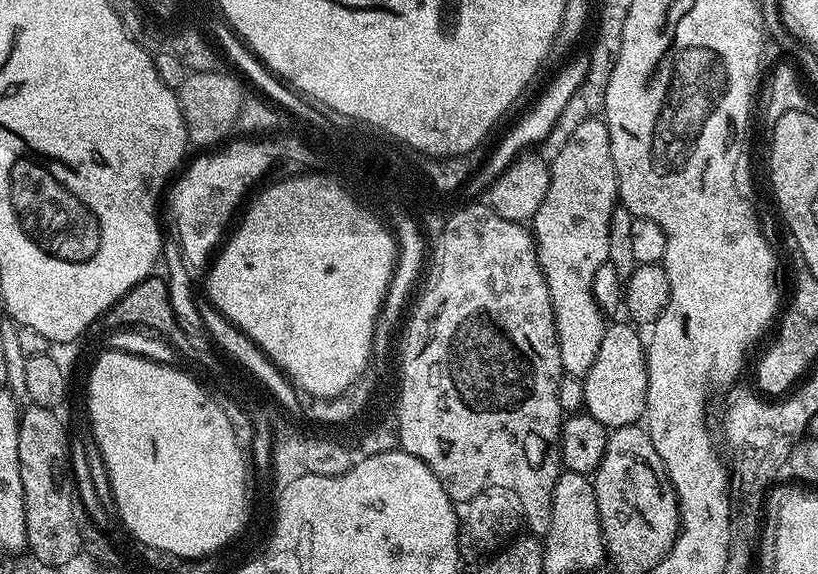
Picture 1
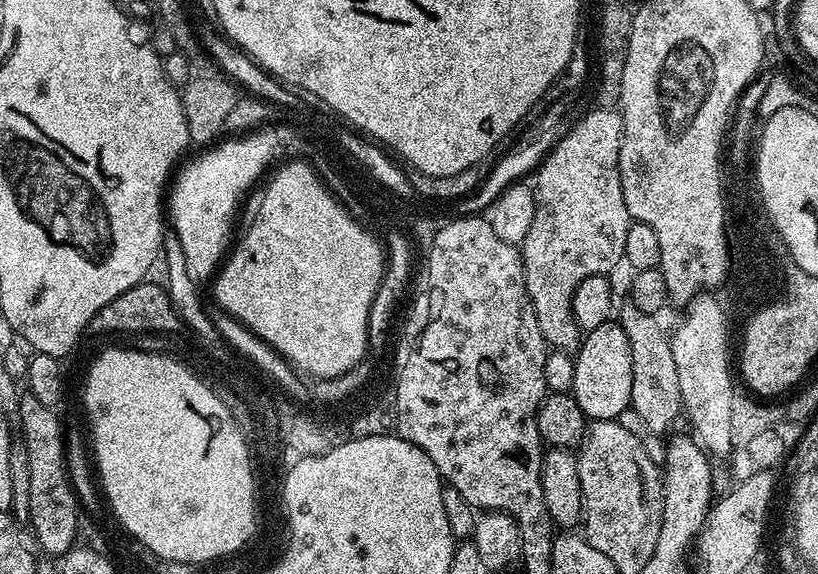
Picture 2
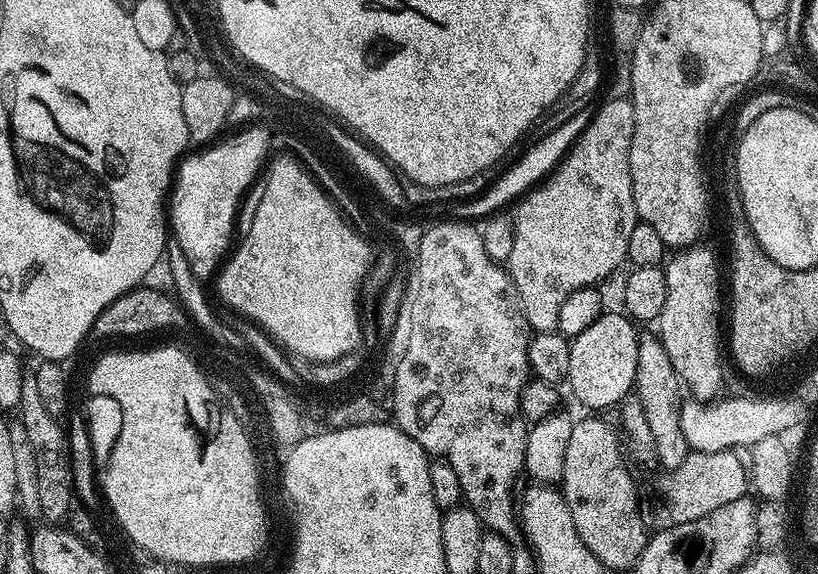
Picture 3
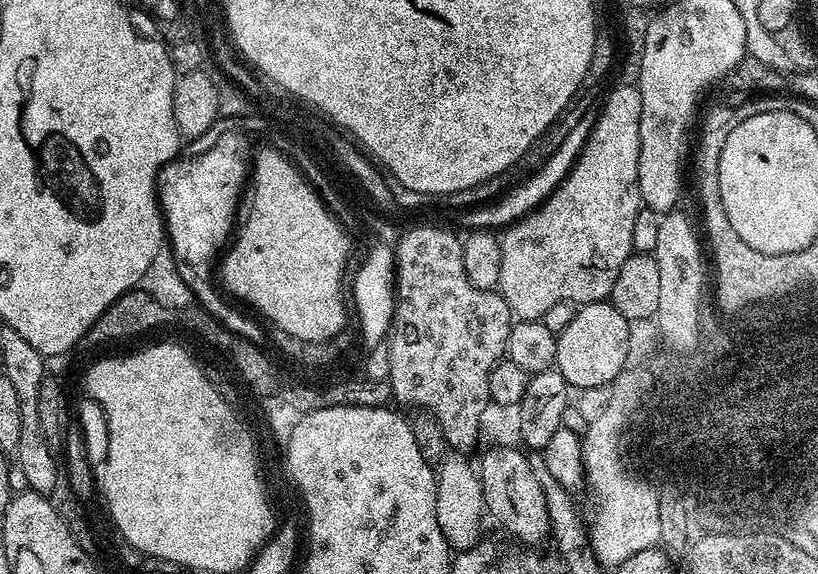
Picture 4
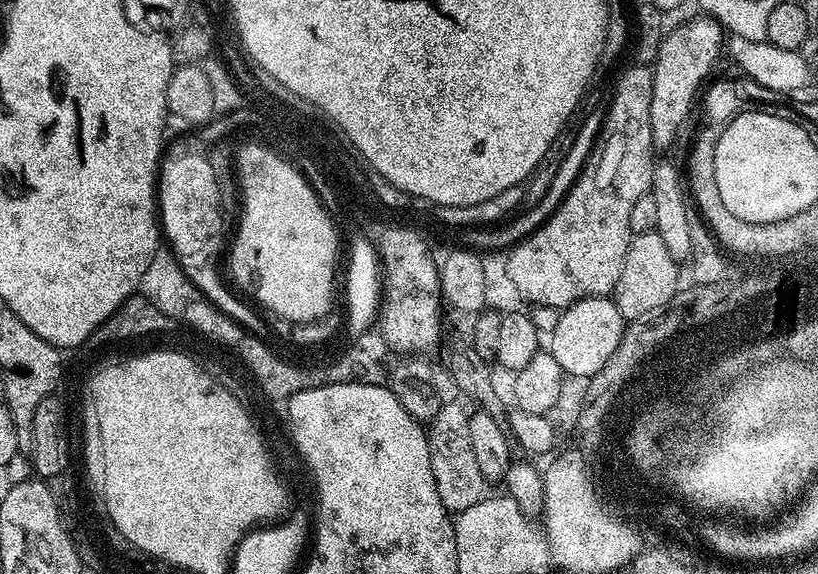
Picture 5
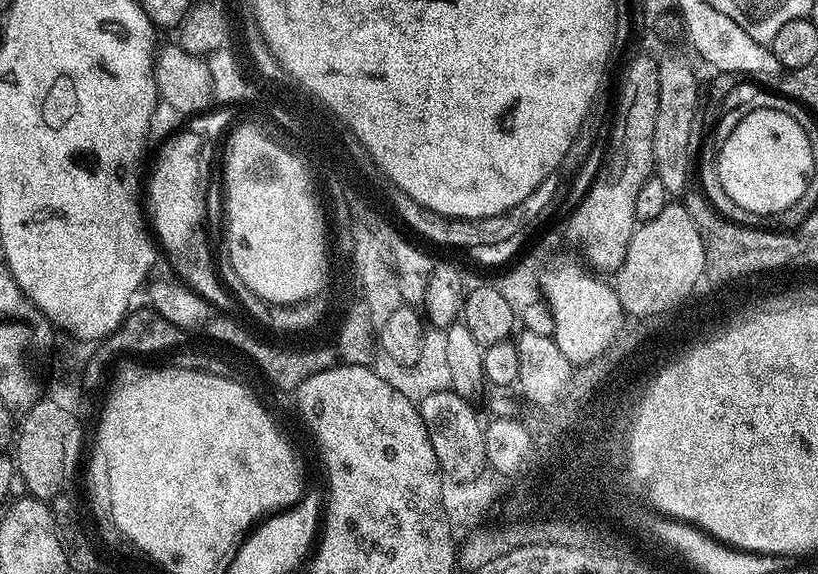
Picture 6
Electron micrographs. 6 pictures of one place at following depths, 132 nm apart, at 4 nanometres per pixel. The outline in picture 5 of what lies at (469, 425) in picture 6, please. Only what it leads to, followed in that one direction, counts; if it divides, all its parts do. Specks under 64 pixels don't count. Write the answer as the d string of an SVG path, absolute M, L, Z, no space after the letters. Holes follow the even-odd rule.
M460 402L446 403L441 406L426 428L430 446L430 470L434 470L438 498L450 514L466 511L486 496L486 478L482 470L478 470L478 462L474 459L474 442L470 442L468 418L469 413L464 412Z

